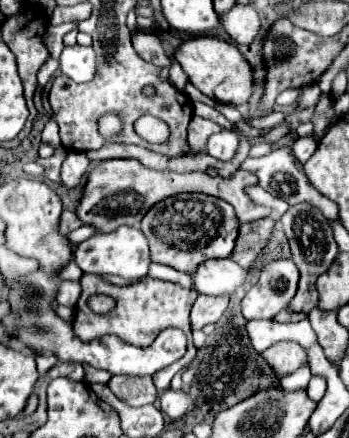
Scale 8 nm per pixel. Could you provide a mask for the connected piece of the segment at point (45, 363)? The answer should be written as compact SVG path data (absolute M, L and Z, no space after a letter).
M41 354L41 356L37 356L37 370L39 370L39 374L41 374L41 376L47 374L49 368L55 366L55 362L57 362L55 356L49 356L49 354Z

